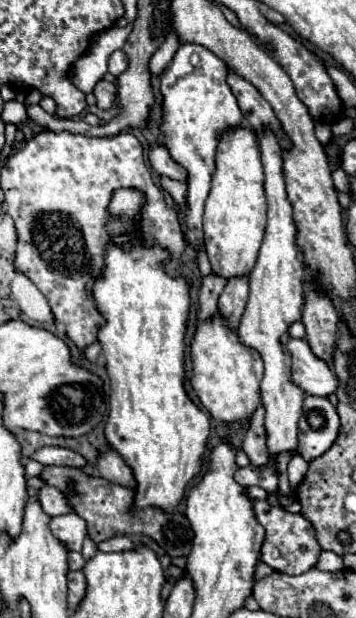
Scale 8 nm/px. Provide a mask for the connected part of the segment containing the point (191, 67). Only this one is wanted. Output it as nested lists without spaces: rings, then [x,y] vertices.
[[[181,44],[175,58],[167,66],[161,76],[161,94],[163,94],[163,132],[165,132],[165,146],[175,162],[179,162],[189,172],[189,208],[185,208],[185,222],[187,222],[187,238],[189,242],[199,248],[203,244],[201,220],[203,220],[203,206],[209,196],[211,176],[215,172],[215,148],[219,142],[221,128],[239,126],[243,114],[237,106],[237,100],[227,84],[229,66],[217,58],[211,50],[197,44]]]

